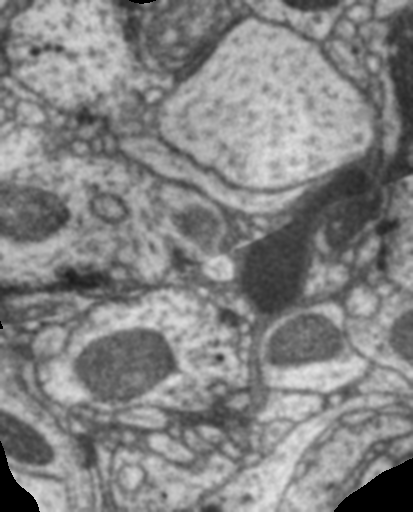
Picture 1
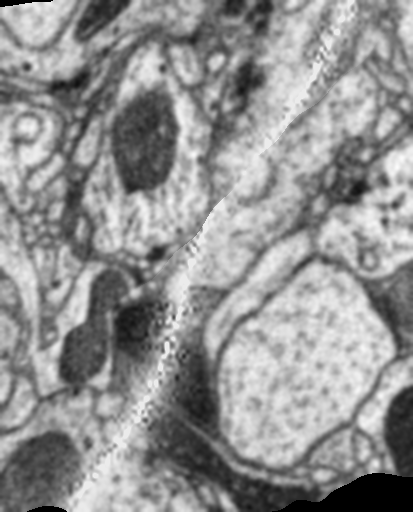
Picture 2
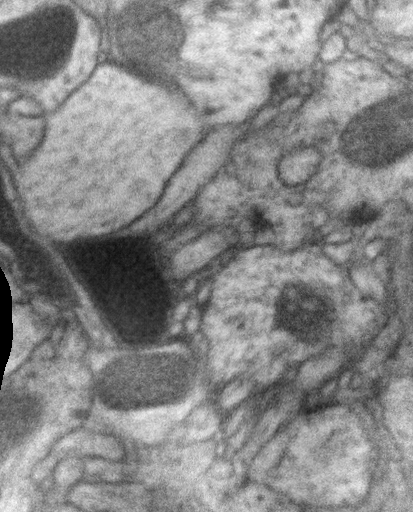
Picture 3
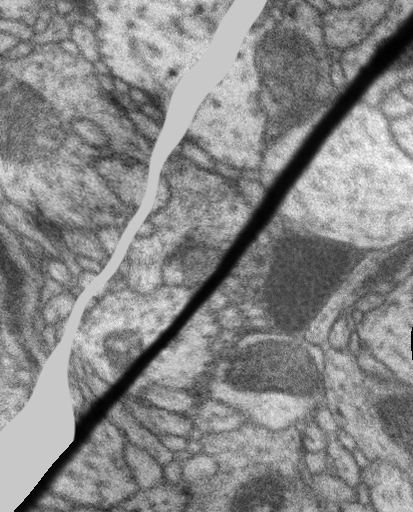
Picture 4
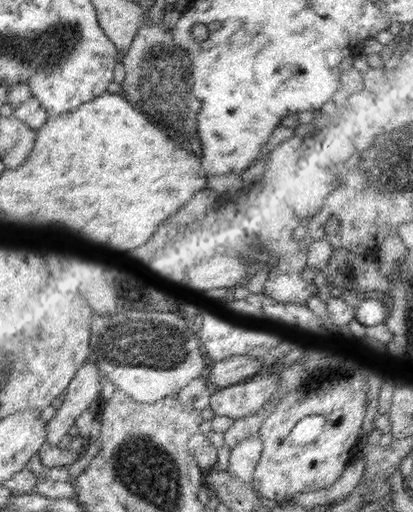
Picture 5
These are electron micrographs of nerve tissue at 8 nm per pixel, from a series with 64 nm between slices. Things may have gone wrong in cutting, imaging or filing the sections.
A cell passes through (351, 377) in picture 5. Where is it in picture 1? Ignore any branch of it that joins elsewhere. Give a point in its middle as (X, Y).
(170, 486)

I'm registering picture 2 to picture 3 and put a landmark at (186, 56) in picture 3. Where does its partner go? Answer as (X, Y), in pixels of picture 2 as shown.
(387, 266)

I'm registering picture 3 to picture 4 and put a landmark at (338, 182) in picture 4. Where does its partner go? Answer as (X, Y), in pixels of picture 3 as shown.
(95, 174)

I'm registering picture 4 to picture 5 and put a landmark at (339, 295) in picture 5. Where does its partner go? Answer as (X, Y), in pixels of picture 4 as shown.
(92, 270)

